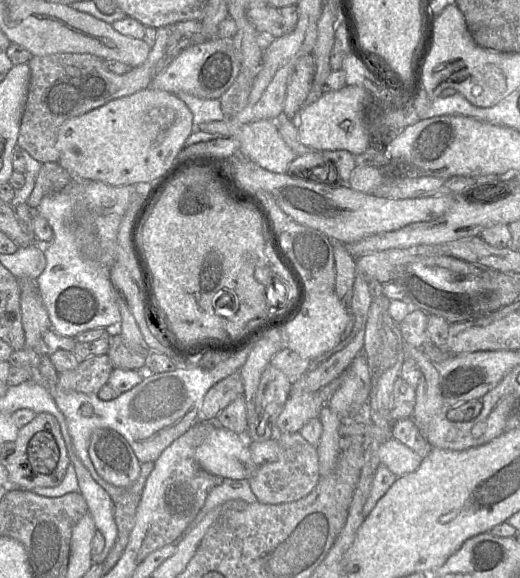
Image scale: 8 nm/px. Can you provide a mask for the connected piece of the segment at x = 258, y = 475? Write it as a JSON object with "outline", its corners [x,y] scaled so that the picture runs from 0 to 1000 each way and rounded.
{"outline":[[[575,747],[533,751],[537,770],[529,798],[496,810],[479,829],[481,843],[496,867],[508,872],[540,872],[571,867],[592,856],[615,830],[613,792],[600,772]]]}

